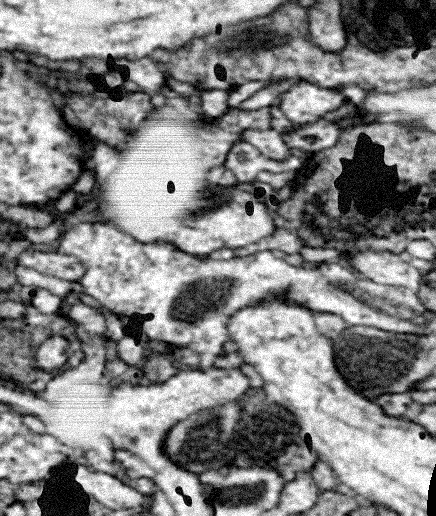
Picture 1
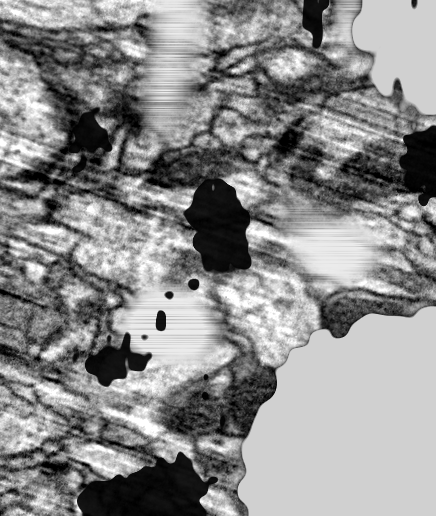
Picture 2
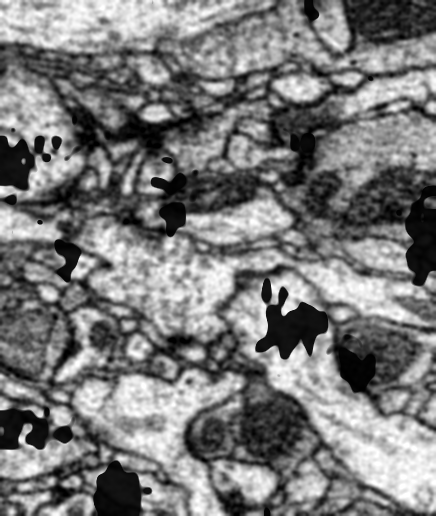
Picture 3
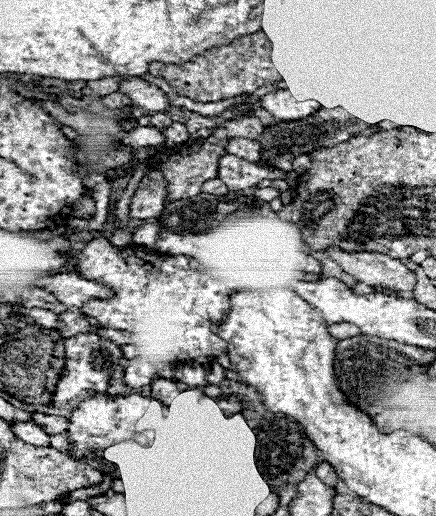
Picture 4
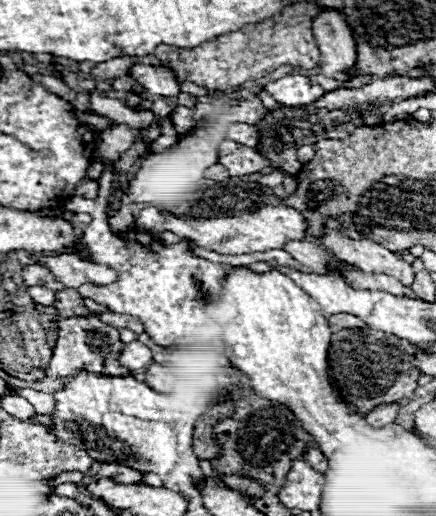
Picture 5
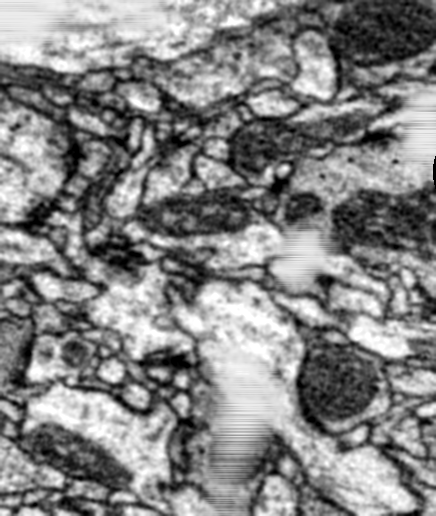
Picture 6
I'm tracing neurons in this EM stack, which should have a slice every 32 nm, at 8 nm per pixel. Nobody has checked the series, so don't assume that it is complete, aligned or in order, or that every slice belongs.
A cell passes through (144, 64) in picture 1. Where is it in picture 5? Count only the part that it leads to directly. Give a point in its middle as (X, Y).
(158, 81)

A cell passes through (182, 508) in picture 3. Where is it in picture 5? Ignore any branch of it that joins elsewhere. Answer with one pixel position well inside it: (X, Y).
(167, 508)

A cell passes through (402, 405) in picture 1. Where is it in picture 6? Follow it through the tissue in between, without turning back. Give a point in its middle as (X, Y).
(358, 436)

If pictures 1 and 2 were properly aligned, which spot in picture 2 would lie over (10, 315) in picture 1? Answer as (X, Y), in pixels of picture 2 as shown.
(1, 286)

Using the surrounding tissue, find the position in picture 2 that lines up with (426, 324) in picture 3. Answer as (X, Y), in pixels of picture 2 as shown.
(412, 297)

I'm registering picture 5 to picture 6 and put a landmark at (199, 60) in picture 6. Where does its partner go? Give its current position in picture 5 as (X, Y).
(220, 45)

